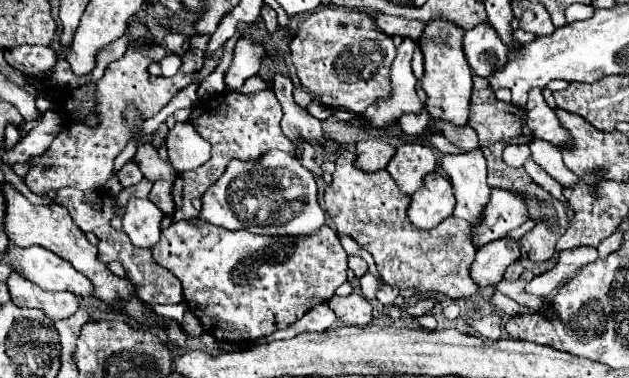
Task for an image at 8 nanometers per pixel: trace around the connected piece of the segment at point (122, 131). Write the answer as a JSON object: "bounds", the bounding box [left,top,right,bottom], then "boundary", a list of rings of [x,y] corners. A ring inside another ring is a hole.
{"bounds":[25,45,195,197],"boundary":[[[153,45],[153,47],[143,47],[139,51],[127,51],[121,59],[107,65],[105,75],[97,81],[99,125],[85,127],[85,125],[71,123],[71,129],[63,129],[55,137],[55,141],[47,149],[47,155],[43,155],[43,159],[37,165],[33,165],[25,175],[25,183],[33,193],[47,197],[49,191],[57,191],[63,187],[75,187],[79,191],[97,191],[105,185],[105,181],[113,171],[113,159],[121,153],[121,149],[131,141],[135,133],[133,127],[125,125],[127,107],[137,109],[141,117],[137,121],[137,129],[139,129],[145,119],[155,117],[179,89],[183,89],[195,79],[195,75],[175,75],[169,79],[149,75],[147,71],[149,63],[161,61],[163,55],[165,55],[163,47]]]}

